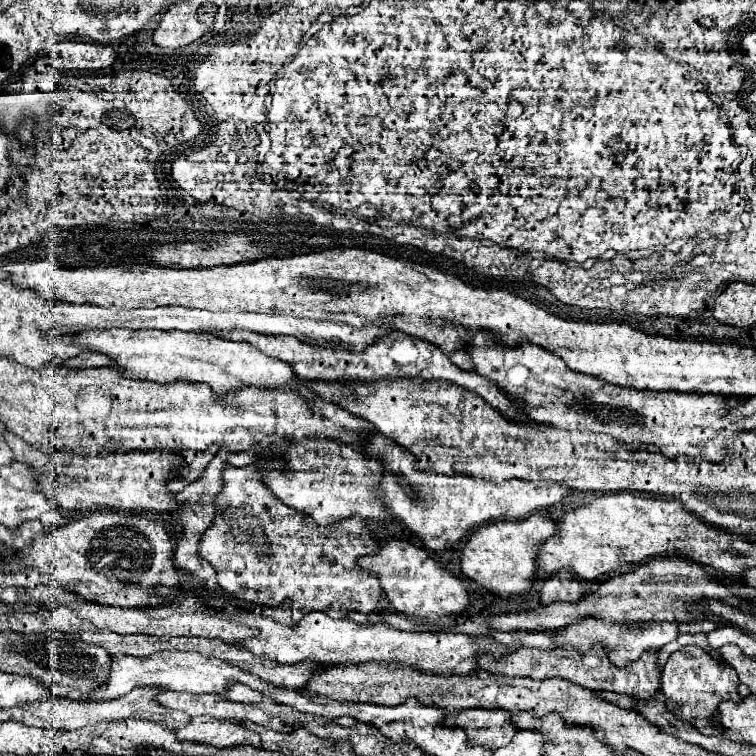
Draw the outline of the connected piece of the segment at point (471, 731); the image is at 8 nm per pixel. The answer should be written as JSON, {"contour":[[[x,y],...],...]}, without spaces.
{"contour":[[[469,709],[459,715],[457,725],[465,729],[471,743],[489,745],[489,749],[499,749],[507,745],[517,733],[513,715],[505,709],[497,709],[497,711]]]}

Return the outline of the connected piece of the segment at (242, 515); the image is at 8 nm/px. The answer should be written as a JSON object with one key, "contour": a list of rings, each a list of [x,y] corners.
{"contour":[[[263,461],[255,465],[251,463],[247,467],[225,465],[223,469],[225,487],[213,501],[215,505],[213,523],[205,529],[197,545],[197,553],[215,567],[219,585],[227,593],[257,605],[277,607],[285,599],[289,599],[295,615],[293,617],[295,623],[305,613],[317,609],[315,605],[333,605],[325,609],[331,617],[349,617],[351,611],[369,615],[377,607],[377,601],[383,591],[381,591],[379,579],[367,569],[357,565],[357,559],[375,555],[379,551],[379,543],[375,541],[373,533],[367,529],[365,521],[359,517],[351,517],[327,527],[317,525],[307,513],[297,513],[297,509],[291,509],[281,499],[277,499],[261,481],[261,475],[259,475],[261,469],[273,471],[273,469],[285,469],[285,467],[279,465],[277,461]]]}

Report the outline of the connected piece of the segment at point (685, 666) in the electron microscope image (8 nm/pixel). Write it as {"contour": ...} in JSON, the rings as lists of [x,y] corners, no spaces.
{"contour":[[[685,645],[683,649],[675,651],[667,665],[663,667],[663,695],[667,701],[667,709],[683,721],[691,721],[693,717],[713,719],[717,715],[717,705],[725,701],[739,701],[737,693],[737,673],[733,667],[719,663],[709,653],[705,653],[697,645]]]}

